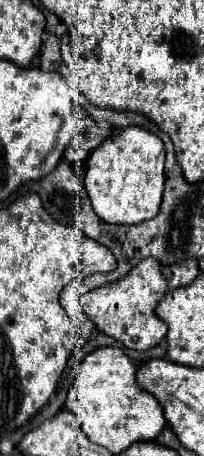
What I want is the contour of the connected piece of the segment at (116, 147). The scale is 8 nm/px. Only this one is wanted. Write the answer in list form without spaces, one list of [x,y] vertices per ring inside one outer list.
[[[126,127],[96,147],[88,159],[86,191],[96,215],[106,223],[132,225],[158,215],[164,193],[164,143],[142,127]]]

